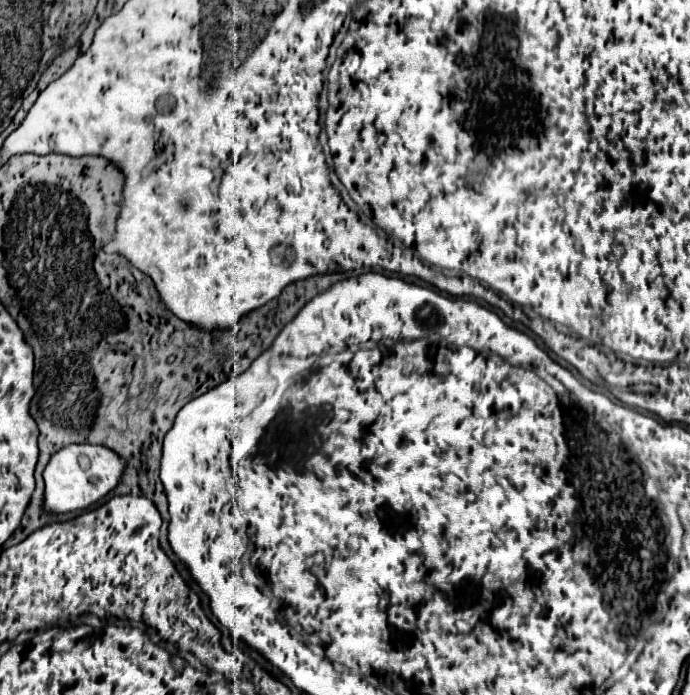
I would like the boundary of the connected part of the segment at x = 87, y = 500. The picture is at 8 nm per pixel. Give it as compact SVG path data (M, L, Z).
M92 444L66 446L52 456L52 460L44 470L46 490L42 508L48 514L66 514L74 510L84 510L96 504L100 498L104 498L118 484L122 470L124 470L124 460L116 452L104 446L92 446Z

